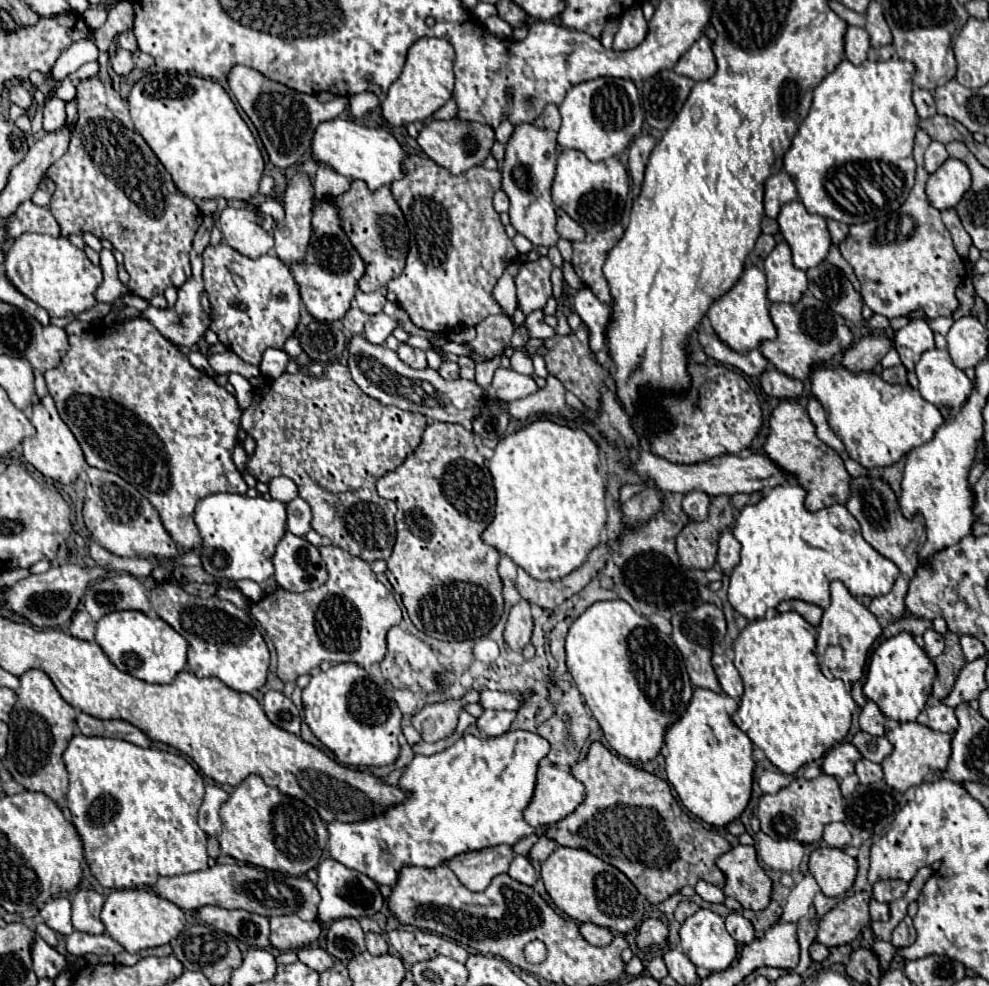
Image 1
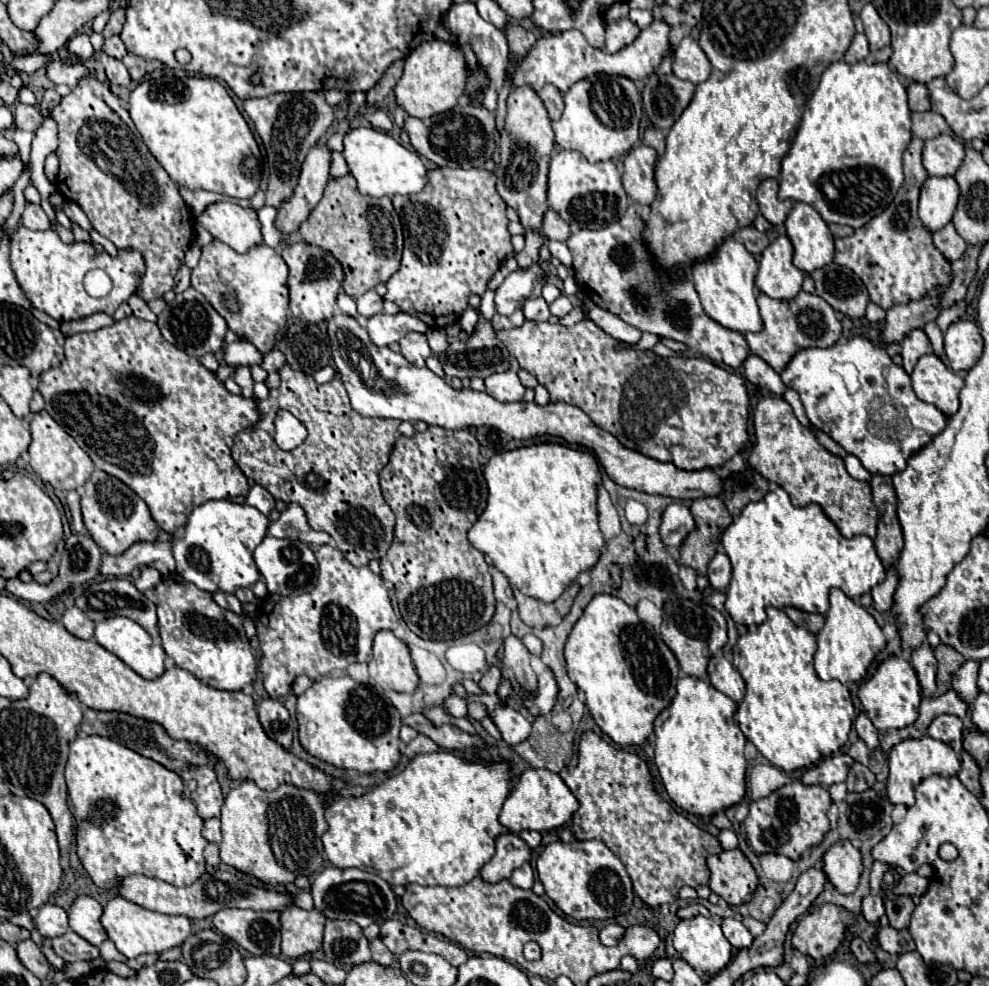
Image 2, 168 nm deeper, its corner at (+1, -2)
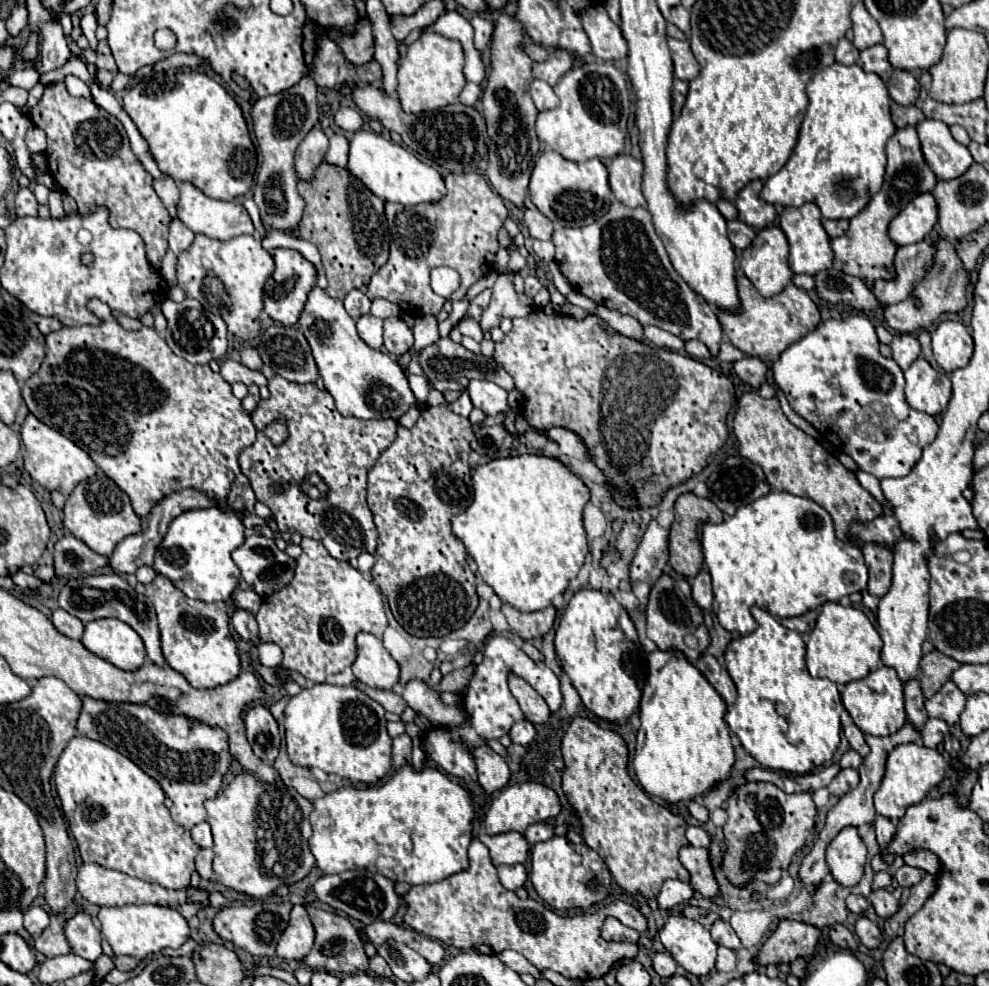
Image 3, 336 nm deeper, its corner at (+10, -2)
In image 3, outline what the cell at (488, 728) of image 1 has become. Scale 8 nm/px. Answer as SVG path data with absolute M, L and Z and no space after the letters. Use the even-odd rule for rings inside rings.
M522 720L518 724L512 726L510 730L510 738L514 744L520 744L520 746L530 746L536 742L536 728L532 726L532 722L528 720Z

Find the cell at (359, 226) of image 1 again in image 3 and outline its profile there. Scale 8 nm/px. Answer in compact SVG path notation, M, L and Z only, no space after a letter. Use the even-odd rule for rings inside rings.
M322 162L314 170L312 180L298 180L298 192L306 200L306 210L304 210L304 216L300 220L298 230L294 234L302 240L312 242L318 248L318 252L322 256L324 270L326 270L326 278L328 278L328 288L326 290L332 298L344 300L344 296L350 290L362 288L364 284L368 284L372 274L376 274L380 270L380 266L386 264L386 260L388 260L390 234L388 234L388 228L386 228L384 202L378 196L374 196L362 184L362 180L352 176L346 168L334 168L332 164L326 164L326 162Z

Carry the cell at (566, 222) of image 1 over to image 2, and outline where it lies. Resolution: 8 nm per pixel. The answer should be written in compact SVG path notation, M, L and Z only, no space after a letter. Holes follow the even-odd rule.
M547 210L543 218L543 234L549 240L567 240L571 236L571 228L557 212Z

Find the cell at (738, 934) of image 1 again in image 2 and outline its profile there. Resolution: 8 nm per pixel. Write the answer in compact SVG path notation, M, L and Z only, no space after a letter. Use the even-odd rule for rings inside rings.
M723 918L721 928L723 928L723 934L725 934L725 938L731 942L733 948L741 950L741 948L749 948L749 946L751 946L753 936L751 936L751 932L743 926L743 922L739 922L739 920L735 920L735 918Z

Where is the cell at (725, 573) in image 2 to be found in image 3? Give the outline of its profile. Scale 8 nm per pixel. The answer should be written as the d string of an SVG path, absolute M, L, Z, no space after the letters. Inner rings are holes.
M702 570L702 572L694 578L694 584L692 584L692 598L694 598L694 602L700 606L700 610L704 610L704 612L710 610L712 600L714 600L714 594L712 594L710 574L708 574L706 570Z

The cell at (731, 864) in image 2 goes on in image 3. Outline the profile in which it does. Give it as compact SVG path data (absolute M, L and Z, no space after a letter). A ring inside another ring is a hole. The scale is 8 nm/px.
M684 846L680 850L680 862L690 872L692 890L700 892L704 898L714 898L714 896L720 894L718 882L714 880L714 874L712 874L712 868L710 868L710 858L708 858L706 848Z

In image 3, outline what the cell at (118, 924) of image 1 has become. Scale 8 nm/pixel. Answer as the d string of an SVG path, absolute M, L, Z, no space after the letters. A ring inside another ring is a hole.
M126 904L126 906L114 906L114 908L100 908L98 912L100 930L102 936L108 940L116 956L136 956L144 960L150 954L160 952L162 948L180 948L188 936L188 924L186 920L172 908L166 906L154 906L154 904Z

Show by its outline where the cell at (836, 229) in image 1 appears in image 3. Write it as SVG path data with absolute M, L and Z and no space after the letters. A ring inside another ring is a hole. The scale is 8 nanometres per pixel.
M824 220L822 226L824 226L824 230L828 232L830 238L838 238L838 236L842 236L846 232L848 222L846 220Z

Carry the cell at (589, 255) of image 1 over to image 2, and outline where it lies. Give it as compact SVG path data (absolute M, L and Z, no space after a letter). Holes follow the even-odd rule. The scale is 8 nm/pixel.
M633 202L619 222L601 230L579 230L569 236L567 248L573 254L573 272L579 290L599 308L617 314L627 324L643 332L683 342L693 354L707 356L719 366L741 368L743 360L751 354L747 340L743 334L723 328L703 312L693 280L685 278L681 282L673 282L665 272L659 272L653 266L651 254L647 252L641 236L641 210L643 208ZM631 290L637 290L639 296L631 296Z

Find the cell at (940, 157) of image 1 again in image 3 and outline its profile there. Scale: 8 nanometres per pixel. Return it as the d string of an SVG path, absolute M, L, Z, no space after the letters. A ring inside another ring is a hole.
M922 120L916 126L918 136L922 134L922 152L938 180L952 180L962 176L972 164L972 154L966 146L956 142L950 128L940 120Z

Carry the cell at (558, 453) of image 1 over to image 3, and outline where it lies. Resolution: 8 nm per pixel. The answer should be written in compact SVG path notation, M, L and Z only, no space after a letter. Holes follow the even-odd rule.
M524 454L524 456L498 458L498 460L492 460L492 462L484 464L484 466L478 466L474 470L474 476L472 476L472 488L474 488L474 500L472 500L472 504L462 514L454 516L452 532L464 542L466 552L478 564L478 572L480 572L482 580L494 590L494 594L502 602L514 606L520 612L536 612L536 610L548 608L552 604L554 596L562 594L568 588L568 582L572 578L576 578L576 574L582 568L582 564L586 560L586 554L588 554L588 540L586 540L586 532L584 532L584 526L582 526L582 510L584 510L586 502L590 500L590 492L588 492L586 484L578 476L574 476L562 462L558 462L554 458L546 458L546 456L538 456L538 454Z

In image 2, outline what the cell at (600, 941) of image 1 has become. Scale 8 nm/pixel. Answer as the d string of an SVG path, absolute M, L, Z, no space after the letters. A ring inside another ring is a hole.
M607 924L605 928L599 930L599 940L605 946L615 946L619 942L619 938L623 938L623 932L625 932L623 926L619 926L619 924Z

